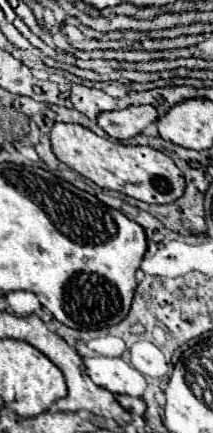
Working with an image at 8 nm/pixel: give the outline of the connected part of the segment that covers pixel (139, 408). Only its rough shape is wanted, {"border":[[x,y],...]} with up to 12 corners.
{"border":[[118,394],[116,400],[132,414],[144,414],[142,398]]}

